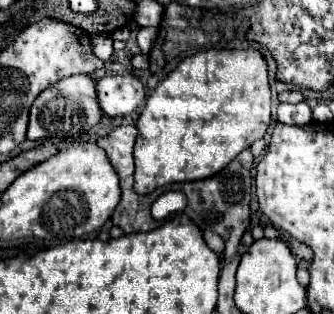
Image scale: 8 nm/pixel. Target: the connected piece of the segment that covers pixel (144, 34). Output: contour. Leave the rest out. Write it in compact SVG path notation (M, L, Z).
M142 27L142 29L138 29L138 45L140 45L140 49L142 49L142 53L150 53L150 47L152 47L152 43L154 43L154 35L158 33L158 29L154 29L154 27Z

